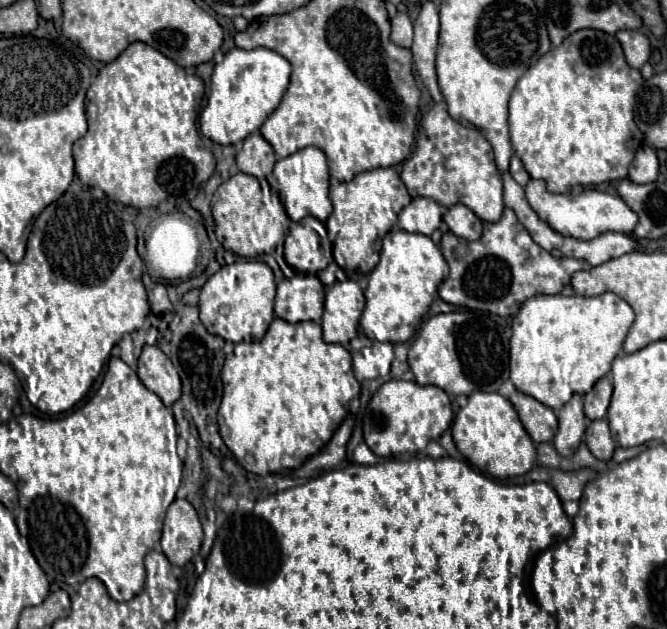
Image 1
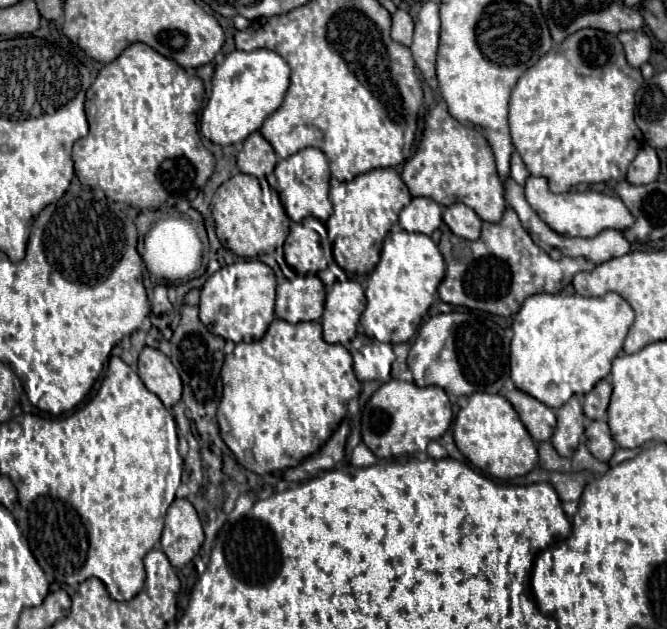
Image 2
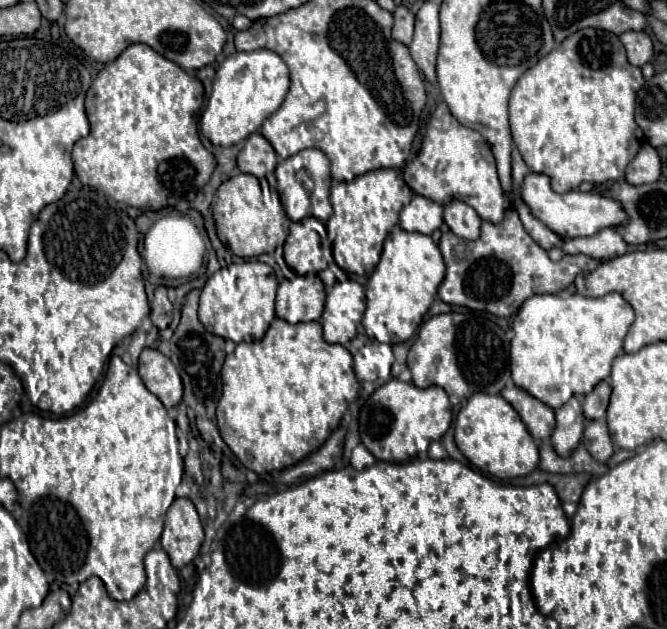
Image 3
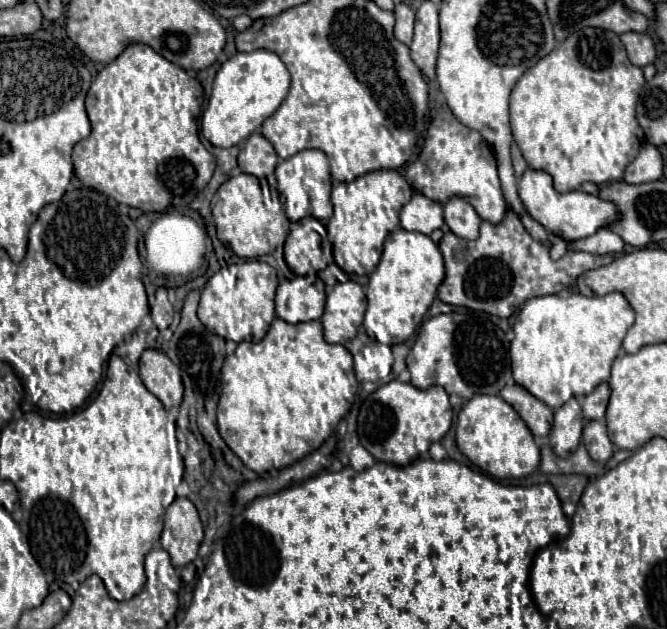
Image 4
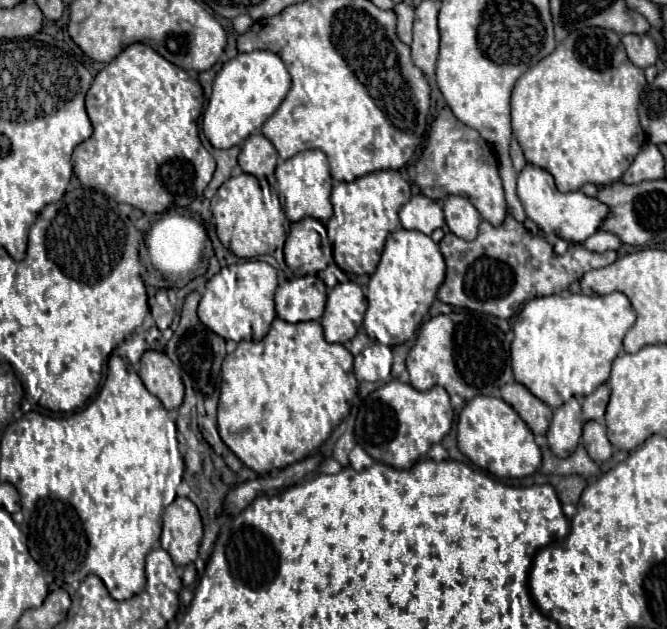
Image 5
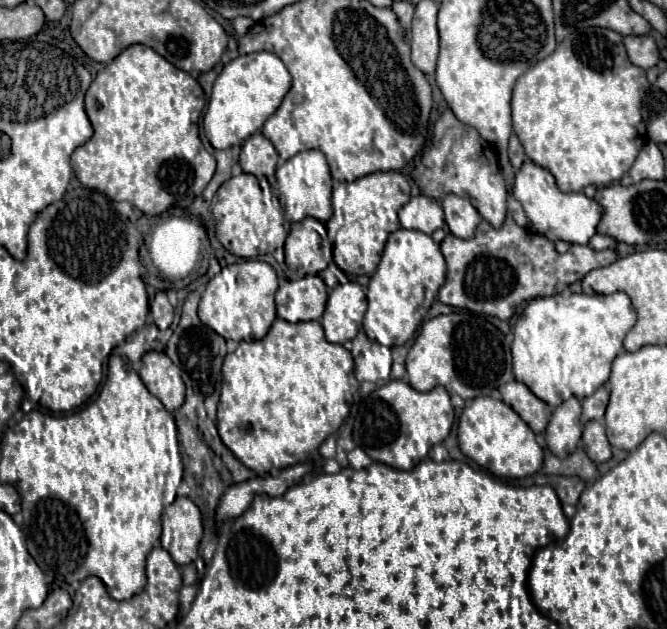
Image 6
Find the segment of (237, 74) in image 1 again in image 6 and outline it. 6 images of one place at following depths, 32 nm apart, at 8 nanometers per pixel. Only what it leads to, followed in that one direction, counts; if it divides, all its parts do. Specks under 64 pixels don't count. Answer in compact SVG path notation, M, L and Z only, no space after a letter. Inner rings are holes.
M252 52L228 62L218 80L214 82L208 110L204 114L204 134L214 148L240 146L252 132L260 130L262 124L276 112L286 92L290 90L292 76L284 62L272 52Z

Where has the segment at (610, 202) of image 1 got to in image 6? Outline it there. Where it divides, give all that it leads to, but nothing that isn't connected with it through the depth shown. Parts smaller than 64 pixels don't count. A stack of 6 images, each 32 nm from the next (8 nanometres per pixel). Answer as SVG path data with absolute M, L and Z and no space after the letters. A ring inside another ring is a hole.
M524 160L522 168L516 174L514 182L514 196L520 200L528 220L534 224L538 234L544 234L548 240L564 240L570 244L586 244L596 234L596 224L600 222L600 204L596 204L594 198L584 196L582 192L564 194L556 188L554 176L542 168L536 166L530 160Z

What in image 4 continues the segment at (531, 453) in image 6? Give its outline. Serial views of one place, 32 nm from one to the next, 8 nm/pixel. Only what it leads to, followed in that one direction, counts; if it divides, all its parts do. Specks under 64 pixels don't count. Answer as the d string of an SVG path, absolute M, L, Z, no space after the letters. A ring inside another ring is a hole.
M476 394L464 404L456 420L456 444L472 464L476 464L482 472L494 478L528 476L540 464L540 450L528 426L524 424L524 420L520 420L516 410L500 396Z

